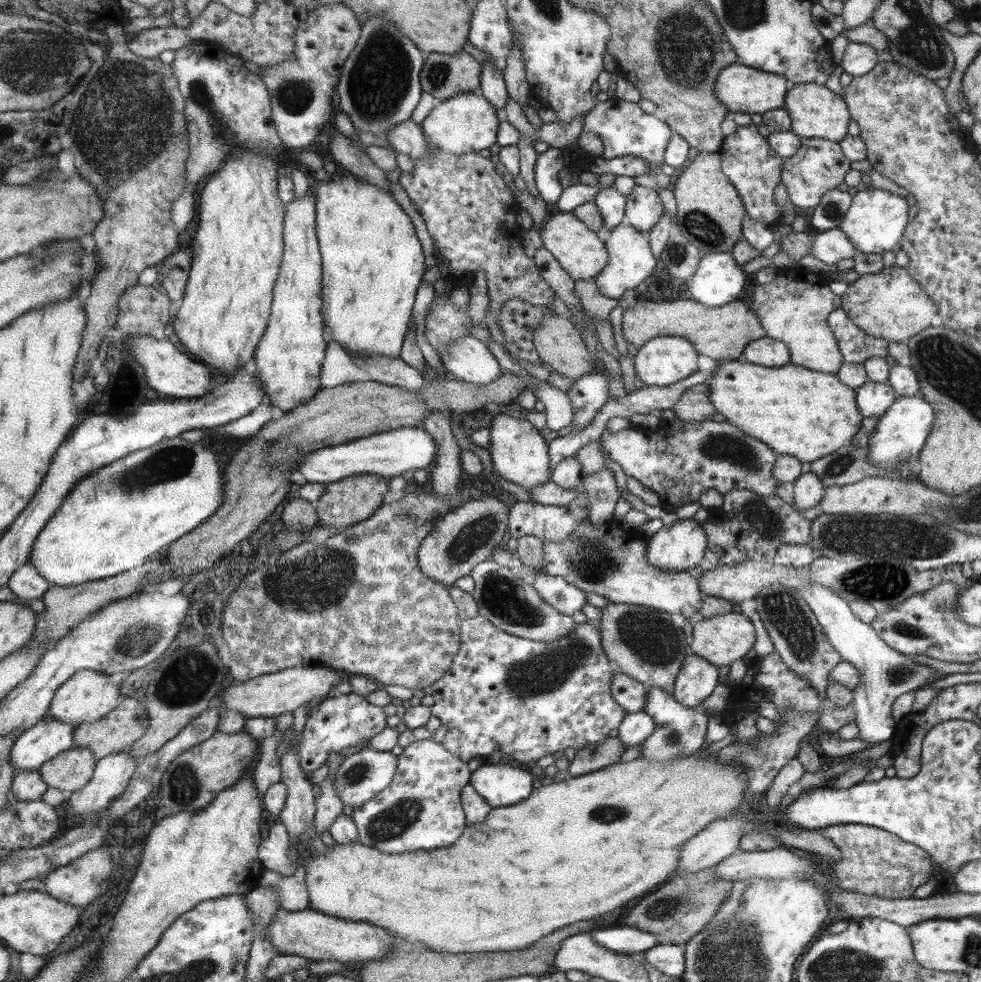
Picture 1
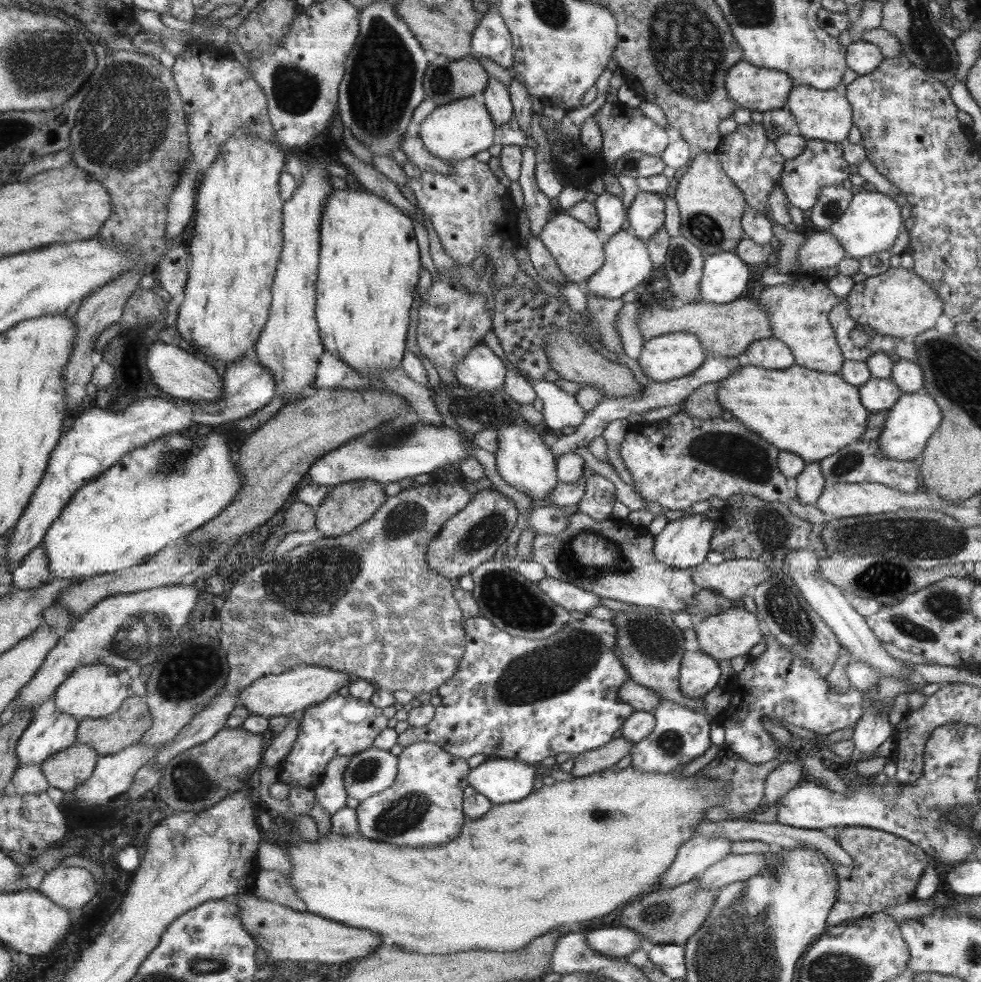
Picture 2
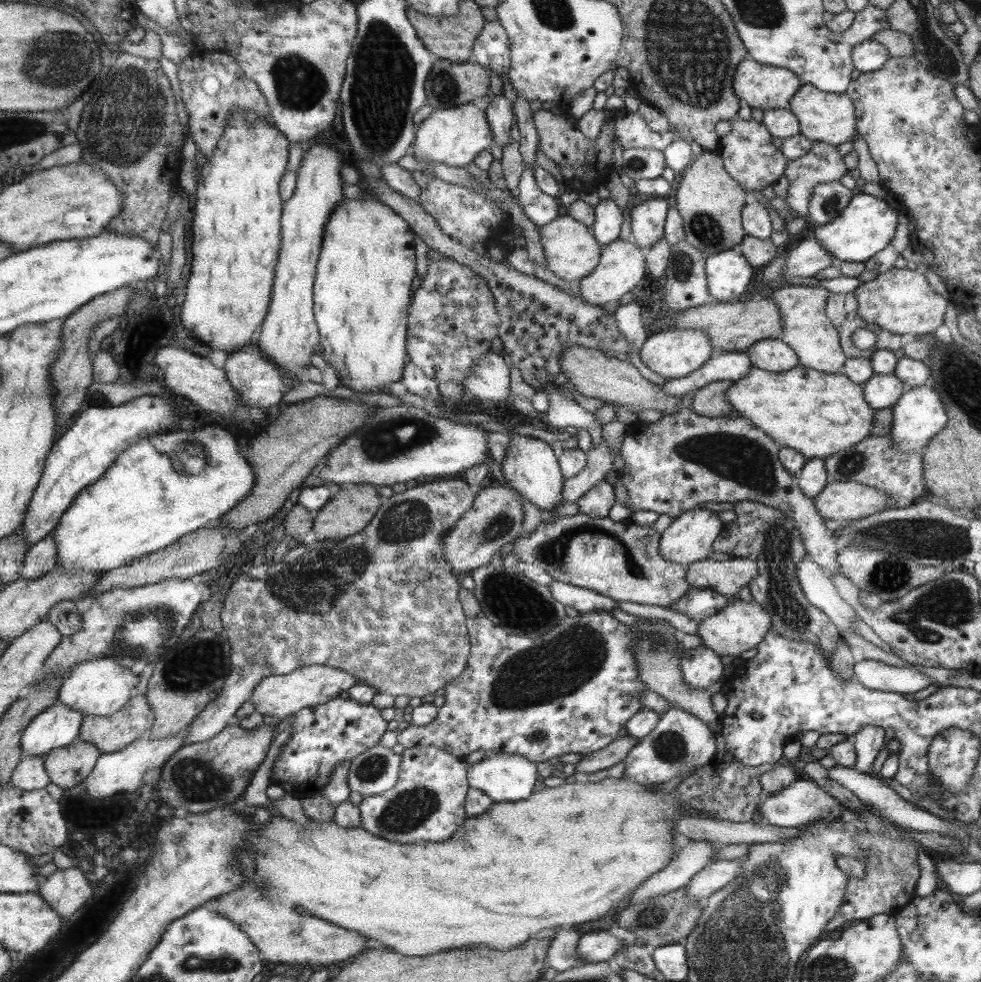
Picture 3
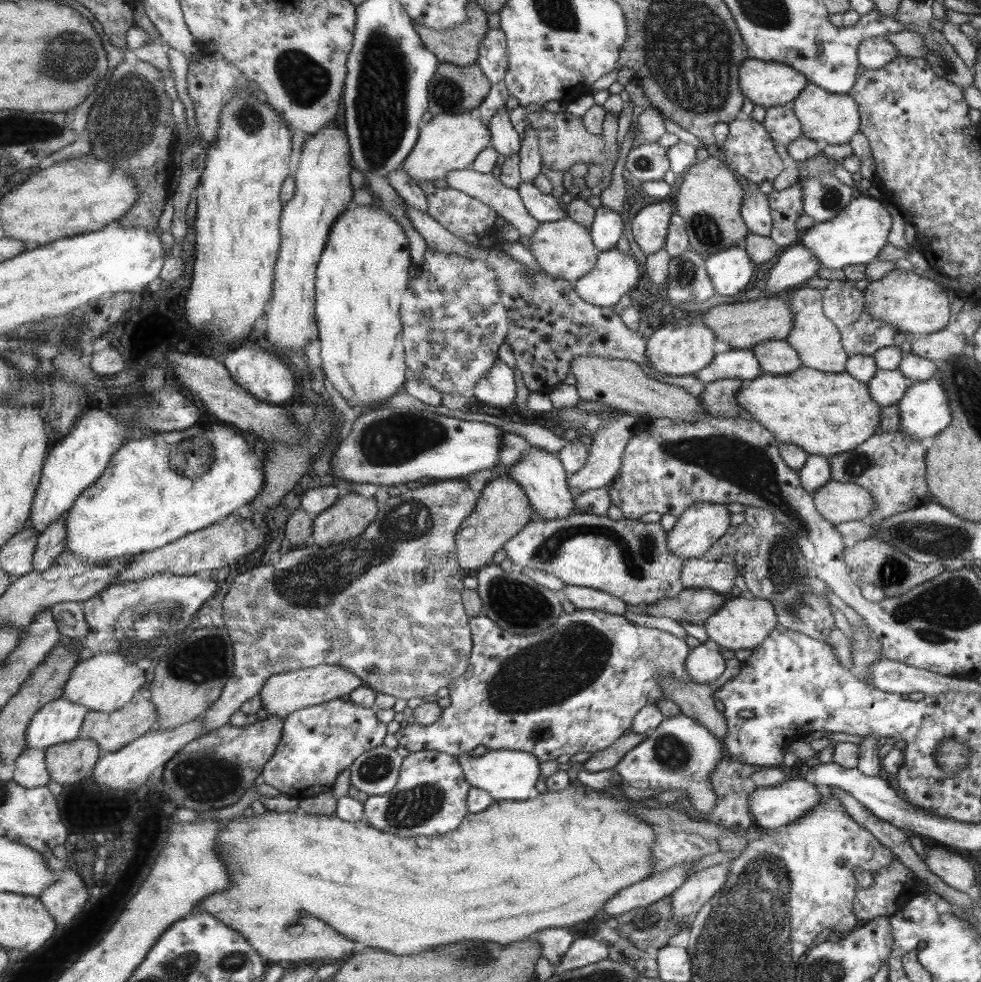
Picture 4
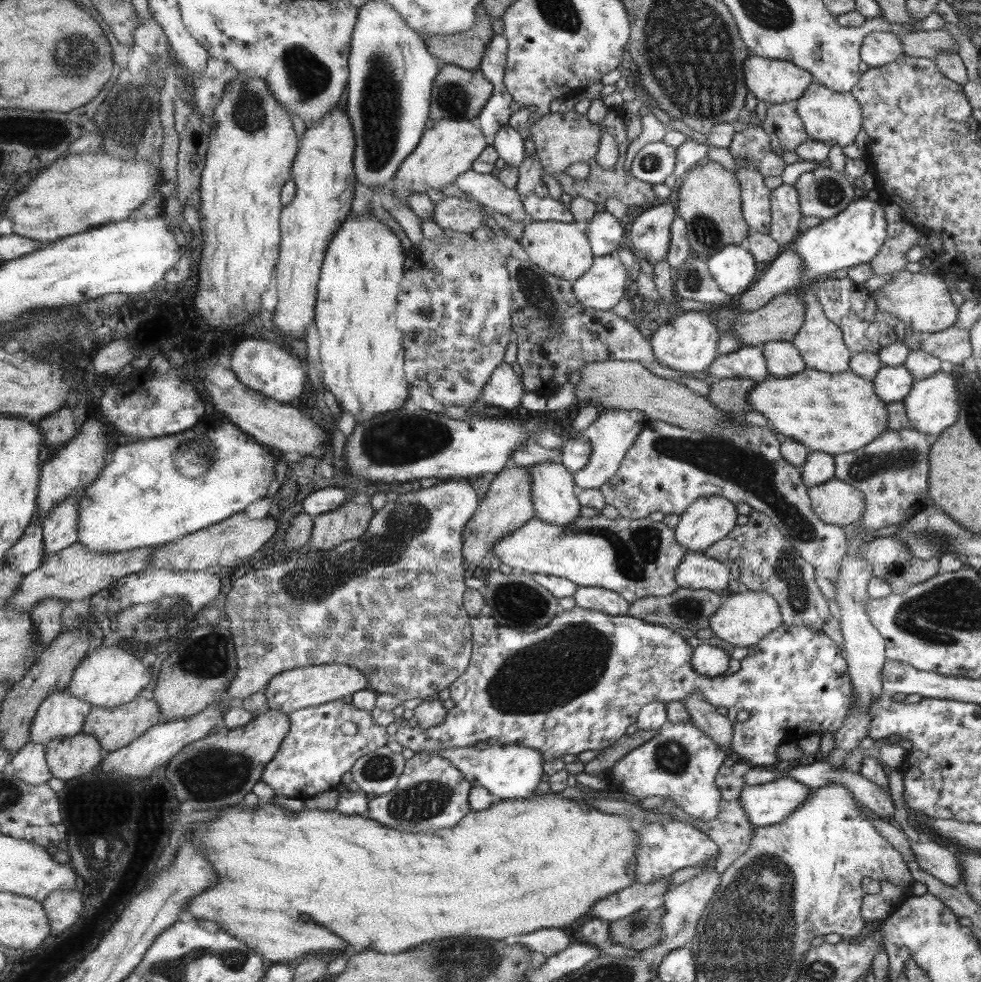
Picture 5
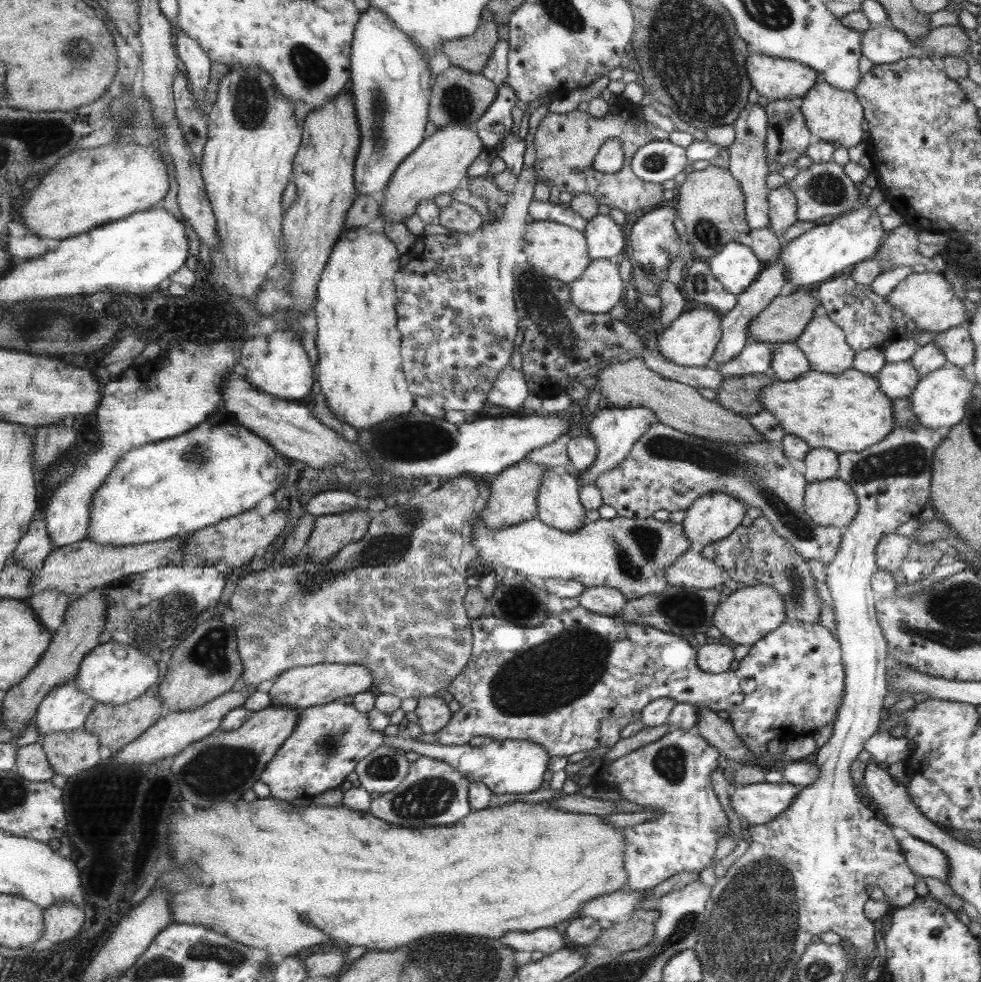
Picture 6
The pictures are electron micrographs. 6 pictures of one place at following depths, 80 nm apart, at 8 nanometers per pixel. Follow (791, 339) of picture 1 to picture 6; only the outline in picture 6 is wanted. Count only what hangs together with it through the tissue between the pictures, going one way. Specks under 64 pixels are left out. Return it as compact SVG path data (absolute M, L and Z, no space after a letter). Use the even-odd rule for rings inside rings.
M815 308L812 316L804 333L793 342L807 356L809 368L825 374L852 369L856 354L848 346L843 328L827 318L821 308Z

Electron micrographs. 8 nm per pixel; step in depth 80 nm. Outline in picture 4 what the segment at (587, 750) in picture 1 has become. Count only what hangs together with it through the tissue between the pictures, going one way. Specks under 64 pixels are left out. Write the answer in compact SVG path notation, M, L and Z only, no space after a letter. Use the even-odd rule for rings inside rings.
M634 732L626 734L613 745L608 746L607 749L591 753L590 757L582 763L583 770L587 772L599 772L606 768L614 768L621 760L621 757L634 746L637 746L646 736L647 734L635 734Z

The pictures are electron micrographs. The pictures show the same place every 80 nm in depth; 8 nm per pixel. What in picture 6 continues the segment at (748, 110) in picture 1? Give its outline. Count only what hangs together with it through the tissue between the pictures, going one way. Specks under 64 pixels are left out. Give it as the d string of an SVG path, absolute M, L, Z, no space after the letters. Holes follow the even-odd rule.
M751 53L745 67L753 90L767 101L802 98L819 80L812 67L789 58Z

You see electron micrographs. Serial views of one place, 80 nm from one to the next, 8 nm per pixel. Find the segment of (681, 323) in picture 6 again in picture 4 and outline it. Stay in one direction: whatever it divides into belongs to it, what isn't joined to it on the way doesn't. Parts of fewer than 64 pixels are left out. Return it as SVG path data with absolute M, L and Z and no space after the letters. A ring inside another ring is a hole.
M695 313L686 315L680 322L667 323L646 333L645 361L651 369L667 376L694 375L712 362L716 336L693 315Z

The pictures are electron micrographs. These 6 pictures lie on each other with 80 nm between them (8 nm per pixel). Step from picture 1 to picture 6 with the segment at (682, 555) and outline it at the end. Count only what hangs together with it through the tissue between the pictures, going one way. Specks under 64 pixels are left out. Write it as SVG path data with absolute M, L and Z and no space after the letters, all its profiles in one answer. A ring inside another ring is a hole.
M705 493L689 505L680 523L692 547L702 549L710 542L731 535L746 508L743 502L729 494Z

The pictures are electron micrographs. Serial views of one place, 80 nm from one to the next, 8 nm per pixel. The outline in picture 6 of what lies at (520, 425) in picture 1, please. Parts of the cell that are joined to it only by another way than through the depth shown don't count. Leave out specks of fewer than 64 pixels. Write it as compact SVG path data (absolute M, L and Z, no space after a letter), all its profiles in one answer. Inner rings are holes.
M545 470L543 482L539 486L536 506L536 517L549 527L556 527L557 530L573 532L580 529L587 520L583 504L581 504L579 499L577 480L566 472Z

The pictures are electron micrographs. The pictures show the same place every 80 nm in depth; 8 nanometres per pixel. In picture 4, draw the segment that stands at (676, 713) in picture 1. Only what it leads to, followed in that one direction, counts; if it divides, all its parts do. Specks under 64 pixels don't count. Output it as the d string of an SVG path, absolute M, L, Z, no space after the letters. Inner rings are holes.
M677 713L664 718L656 729L629 752L626 752L614 769L621 776L620 784L635 788L659 788L663 791L679 789L683 791L691 808L699 814L709 814L717 802L715 790L708 782L712 770L721 756L719 739L696 719Z

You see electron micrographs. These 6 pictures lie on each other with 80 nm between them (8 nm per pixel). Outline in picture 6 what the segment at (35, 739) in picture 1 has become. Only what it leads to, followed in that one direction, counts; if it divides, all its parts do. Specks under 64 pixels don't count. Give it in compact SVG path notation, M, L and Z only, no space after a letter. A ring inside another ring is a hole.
M76 681L58 686L48 694L36 714L36 725L42 738L54 732L85 728L96 704L94 698L80 690Z

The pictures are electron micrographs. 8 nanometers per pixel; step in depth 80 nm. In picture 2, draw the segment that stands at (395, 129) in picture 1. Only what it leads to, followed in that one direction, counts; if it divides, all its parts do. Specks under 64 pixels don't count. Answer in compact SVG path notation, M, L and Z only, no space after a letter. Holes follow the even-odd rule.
M412 128L409 133L404 134L403 140L399 144L399 149L405 153L408 161L421 171L441 174L450 173L448 163L437 158L437 156L433 156L423 146L415 128Z

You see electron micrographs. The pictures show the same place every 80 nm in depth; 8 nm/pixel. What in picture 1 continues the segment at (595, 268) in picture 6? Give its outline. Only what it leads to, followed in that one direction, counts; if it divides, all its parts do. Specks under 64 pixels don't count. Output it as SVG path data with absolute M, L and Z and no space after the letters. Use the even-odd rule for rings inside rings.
M625 221L619 223L614 229L604 233L605 246L608 250L608 264L594 279L599 292L606 297L619 300L625 290L631 290L651 274L657 260L648 241L648 233L638 231Z

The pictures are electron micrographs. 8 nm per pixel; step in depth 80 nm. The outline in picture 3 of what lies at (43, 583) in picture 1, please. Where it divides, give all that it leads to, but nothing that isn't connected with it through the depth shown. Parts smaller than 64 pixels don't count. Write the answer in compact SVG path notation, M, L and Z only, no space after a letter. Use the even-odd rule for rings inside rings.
M50 534L27 551L19 578L35 581L47 576L58 566L57 543L54 538Z

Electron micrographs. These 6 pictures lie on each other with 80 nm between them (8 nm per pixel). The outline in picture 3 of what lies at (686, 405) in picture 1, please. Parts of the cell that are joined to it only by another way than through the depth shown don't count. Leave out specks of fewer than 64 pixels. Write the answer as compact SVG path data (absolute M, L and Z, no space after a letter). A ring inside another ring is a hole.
M723 380L711 382L698 390L695 390L691 398L690 409L705 418L725 417L732 411L725 392L731 388L733 382Z

